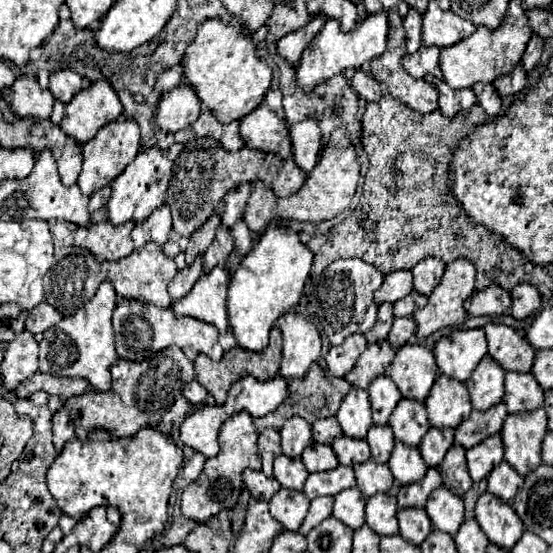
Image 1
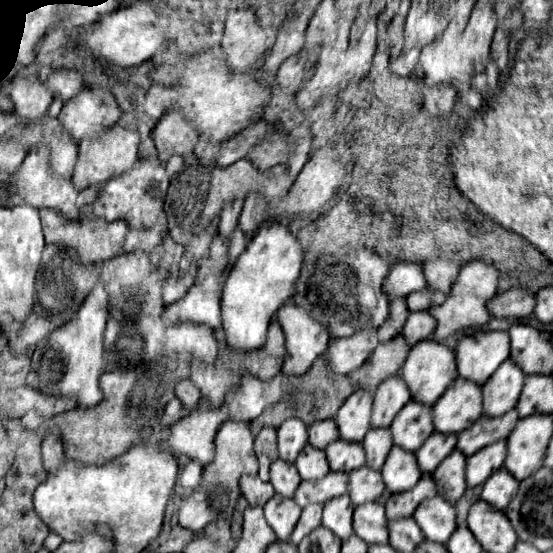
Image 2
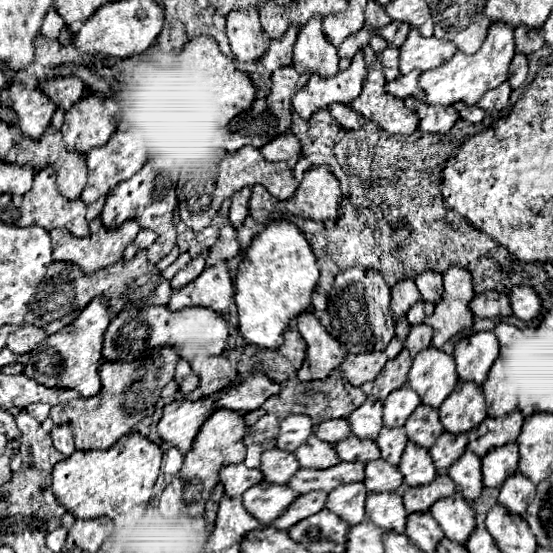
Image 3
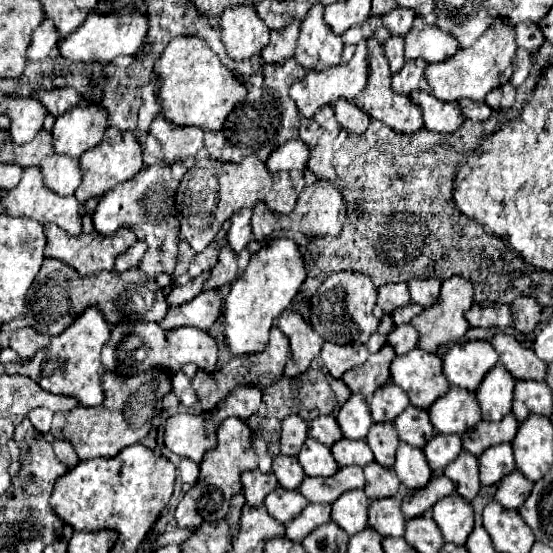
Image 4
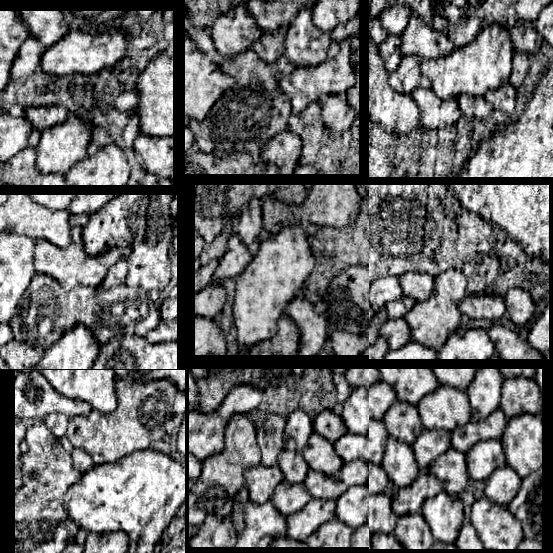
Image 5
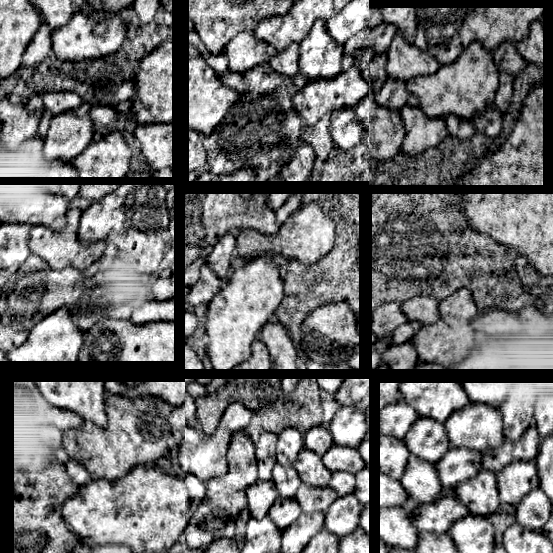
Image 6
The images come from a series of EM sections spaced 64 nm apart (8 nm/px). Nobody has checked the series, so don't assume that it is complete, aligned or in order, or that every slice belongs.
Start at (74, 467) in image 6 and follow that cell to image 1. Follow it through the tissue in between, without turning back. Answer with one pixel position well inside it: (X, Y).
(62, 425)

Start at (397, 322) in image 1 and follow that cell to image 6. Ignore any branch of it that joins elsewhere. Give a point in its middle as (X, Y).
(402, 357)

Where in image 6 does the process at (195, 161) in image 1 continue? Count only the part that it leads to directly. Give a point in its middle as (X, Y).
(197, 221)

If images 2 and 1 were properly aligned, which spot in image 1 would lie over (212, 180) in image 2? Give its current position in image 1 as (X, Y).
(214, 168)

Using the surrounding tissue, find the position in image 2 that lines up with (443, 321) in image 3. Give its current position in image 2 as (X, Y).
(451, 316)

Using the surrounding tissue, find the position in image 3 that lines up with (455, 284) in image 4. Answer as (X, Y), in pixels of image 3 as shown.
(455, 280)

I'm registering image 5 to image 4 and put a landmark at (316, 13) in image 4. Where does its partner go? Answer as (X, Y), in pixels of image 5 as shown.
(305, 2)

